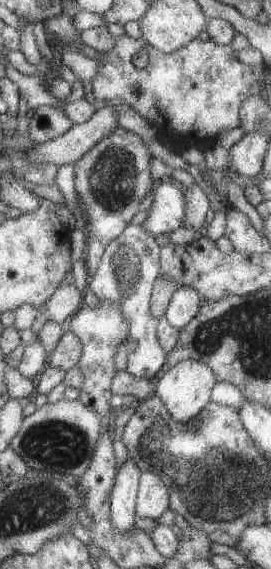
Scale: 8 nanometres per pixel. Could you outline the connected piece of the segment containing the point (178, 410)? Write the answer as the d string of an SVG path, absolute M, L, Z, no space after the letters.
M182 359L168 369L163 369L154 381L154 396L158 397L169 411L174 421L188 422L204 410L209 400L210 389L216 381L209 365L192 359Z

